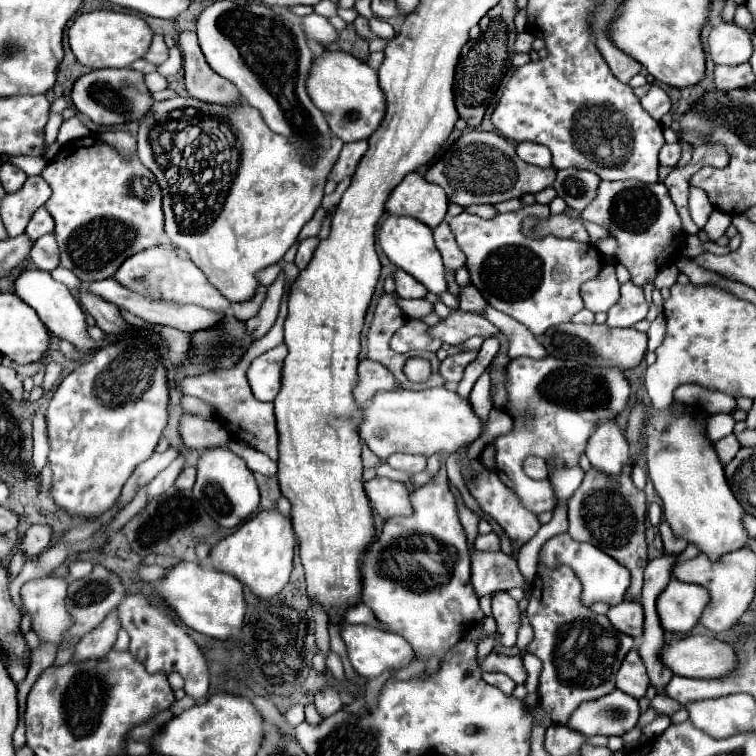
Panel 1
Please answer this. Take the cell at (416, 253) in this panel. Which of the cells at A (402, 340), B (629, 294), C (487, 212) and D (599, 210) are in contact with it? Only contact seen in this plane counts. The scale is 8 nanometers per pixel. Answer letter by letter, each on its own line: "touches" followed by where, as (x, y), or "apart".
A: apart
B: apart
C: apart
D: apart

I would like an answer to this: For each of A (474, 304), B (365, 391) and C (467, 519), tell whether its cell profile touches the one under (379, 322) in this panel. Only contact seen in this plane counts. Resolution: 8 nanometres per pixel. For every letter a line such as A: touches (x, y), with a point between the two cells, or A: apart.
A: apart
B: touches (385, 368)
C: apart

